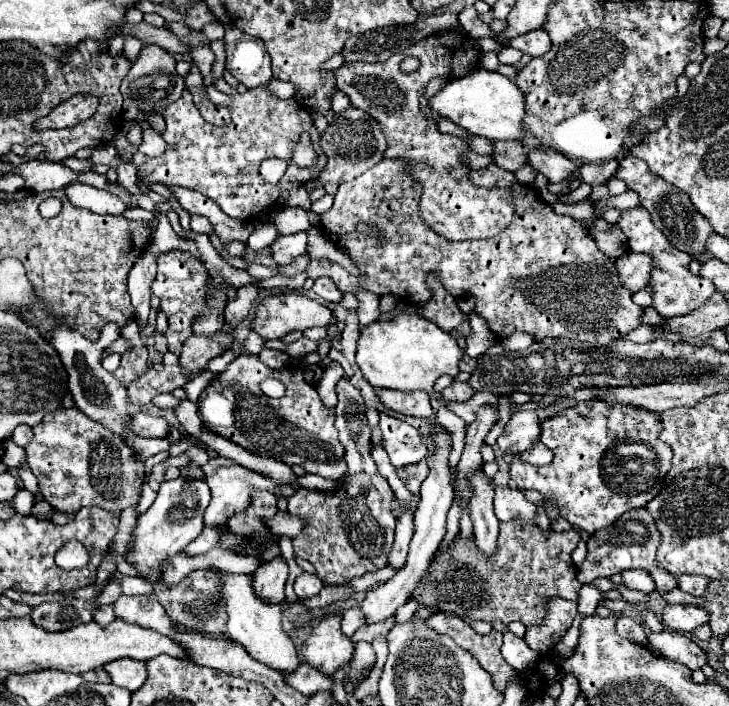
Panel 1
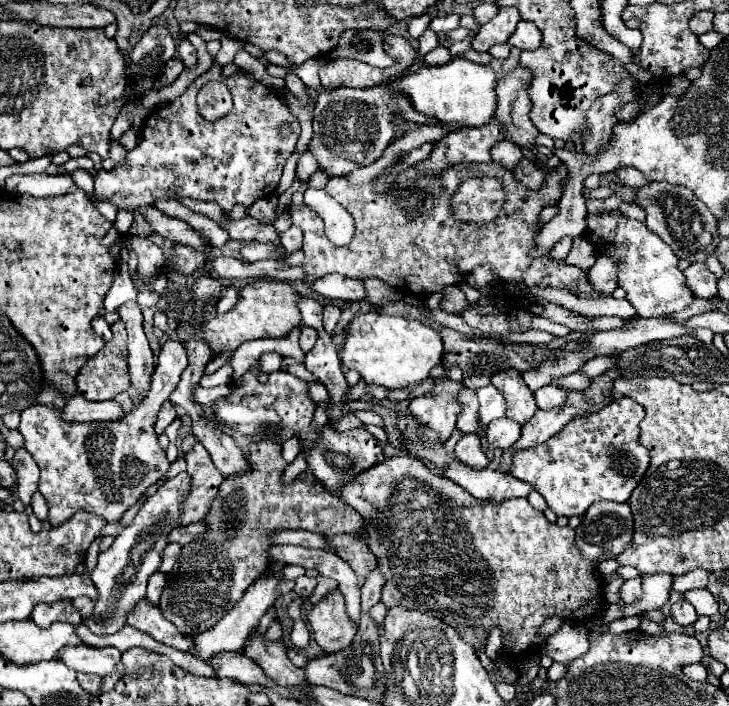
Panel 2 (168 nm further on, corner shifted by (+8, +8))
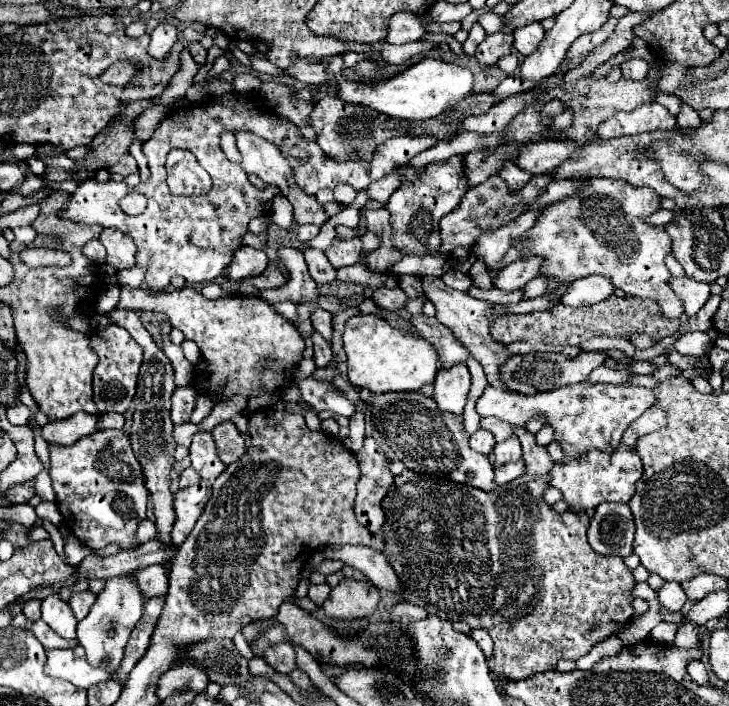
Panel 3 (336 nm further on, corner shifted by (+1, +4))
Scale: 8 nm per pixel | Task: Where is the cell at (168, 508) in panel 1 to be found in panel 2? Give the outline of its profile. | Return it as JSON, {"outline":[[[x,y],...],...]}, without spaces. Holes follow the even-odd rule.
{"outline":[[[181,472],[175,478],[167,480],[163,486],[157,488],[157,492],[143,504],[135,520],[115,538],[113,546],[107,552],[99,554],[99,562],[95,570],[91,572],[91,580],[99,592],[99,598],[95,600],[95,610],[89,620],[83,620],[83,624],[95,632],[95,634],[115,634],[119,632],[127,620],[125,614],[137,600],[145,598],[145,588],[149,576],[159,568],[161,554],[167,546],[169,532],[177,526],[181,512],[179,504],[185,500],[189,492],[189,474]]]}

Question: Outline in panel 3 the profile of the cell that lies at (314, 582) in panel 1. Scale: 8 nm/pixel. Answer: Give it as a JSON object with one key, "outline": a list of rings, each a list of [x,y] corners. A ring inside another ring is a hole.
{"outline":[[[310,584],[310,588],[308,588],[308,598],[316,606],[322,606],[322,602],[328,598],[328,594],[330,594],[330,586],[328,584]]]}

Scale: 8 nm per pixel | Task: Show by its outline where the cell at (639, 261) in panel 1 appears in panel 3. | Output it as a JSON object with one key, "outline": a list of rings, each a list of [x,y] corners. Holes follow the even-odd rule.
{"outline":[[[586,276],[580,280],[574,280],[568,288],[568,292],[562,296],[562,304],[566,306],[590,306],[596,302],[602,302],[604,298],[614,294],[614,284],[606,276]]]}

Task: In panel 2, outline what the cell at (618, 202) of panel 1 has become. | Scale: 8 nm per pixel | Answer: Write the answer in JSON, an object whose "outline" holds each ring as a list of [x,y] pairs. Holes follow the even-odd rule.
{"outline":[[[566,236],[559,241],[550,252],[552,259],[564,260],[572,247],[572,238]]]}

